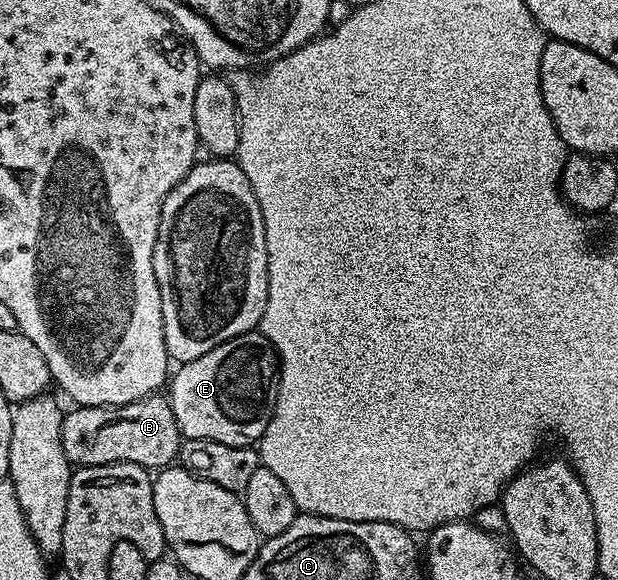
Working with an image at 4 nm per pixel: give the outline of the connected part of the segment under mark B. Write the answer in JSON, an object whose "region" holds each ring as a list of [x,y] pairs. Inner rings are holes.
{"region":[[[166,396],[142,397],[124,405],[81,405],[72,410],[72,413],[64,412],[61,427],[63,453],[71,460],[72,466],[133,463],[148,471],[158,471],[168,468],[179,456],[181,434],[173,415],[173,407]]]}

